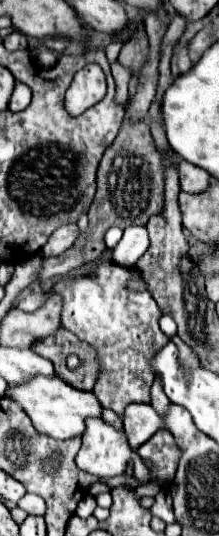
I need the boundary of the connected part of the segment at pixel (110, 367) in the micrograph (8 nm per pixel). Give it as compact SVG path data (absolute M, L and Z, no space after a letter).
M104 262L92 266L86 276L62 280L52 286L52 292L64 298L62 326L92 344L102 360L102 374L98 376L94 394L104 408L114 410L118 416L122 416L122 410L130 402L150 402L150 386L154 382L150 358L170 340L158 326L162 312L156 300L148 290L128 290L128 278L130 270L114 262Z

